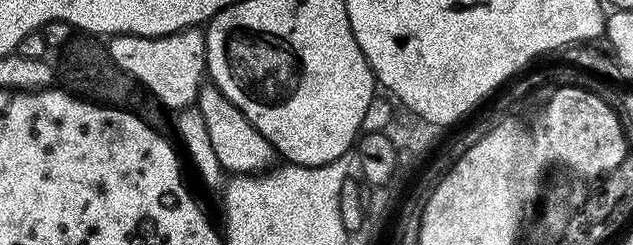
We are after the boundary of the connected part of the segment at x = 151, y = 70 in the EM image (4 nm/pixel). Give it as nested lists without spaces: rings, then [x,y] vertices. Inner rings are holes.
[[[200,25],[177,27],[174,31],[163,31],[161,35],[112,33],[107,36],[106,46],[118,69],[130,73],[130,77],[150,89],[150,93],[165,105],[187,104],[201,74],[199,71],[205,66],[204,27]]]

